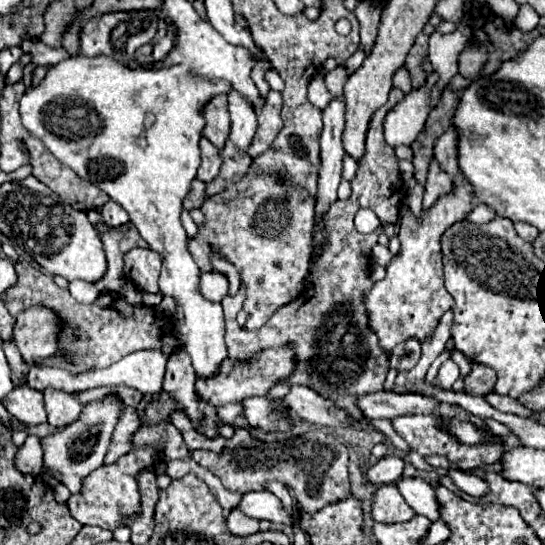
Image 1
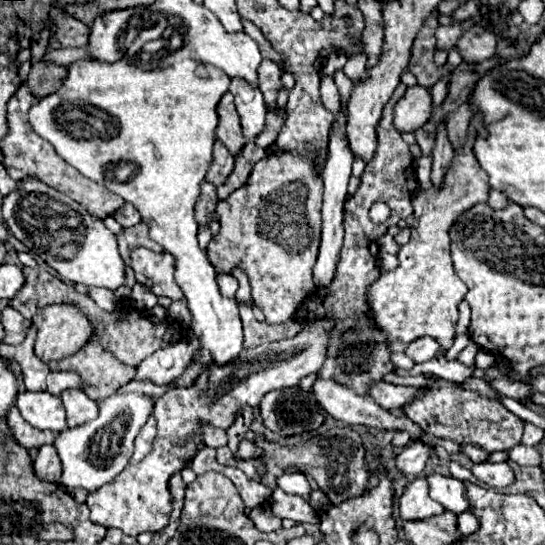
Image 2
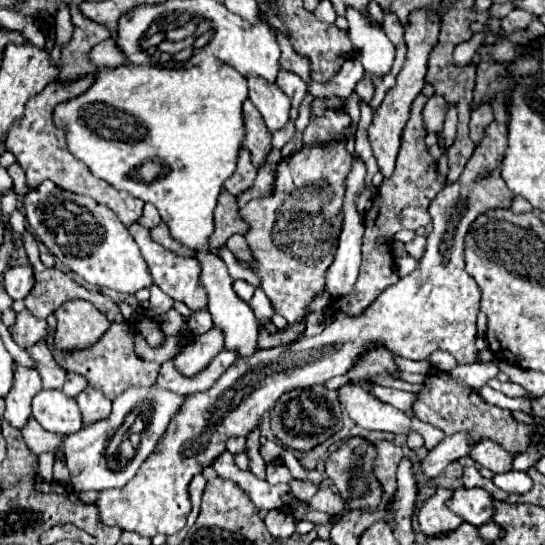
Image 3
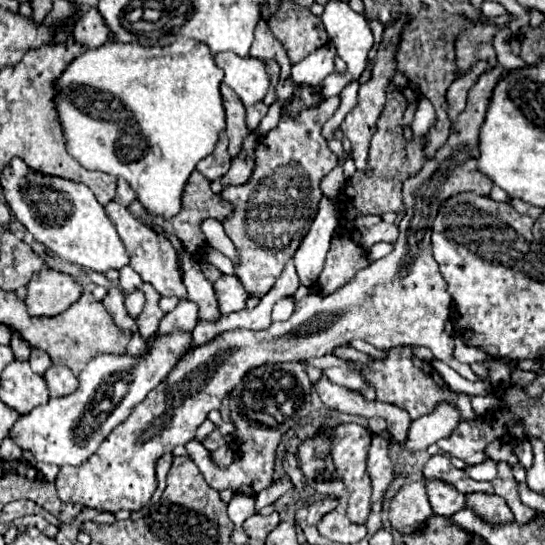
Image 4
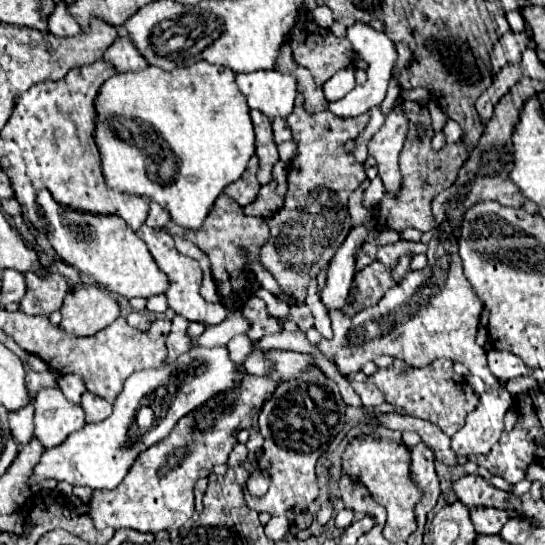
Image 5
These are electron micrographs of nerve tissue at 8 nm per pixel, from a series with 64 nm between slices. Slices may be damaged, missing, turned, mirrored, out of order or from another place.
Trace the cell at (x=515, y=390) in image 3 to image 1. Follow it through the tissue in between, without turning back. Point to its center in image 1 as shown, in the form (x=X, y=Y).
(x=504, y=404)

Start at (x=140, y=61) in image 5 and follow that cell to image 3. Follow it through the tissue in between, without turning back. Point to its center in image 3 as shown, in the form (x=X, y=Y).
(x=103, y=56)

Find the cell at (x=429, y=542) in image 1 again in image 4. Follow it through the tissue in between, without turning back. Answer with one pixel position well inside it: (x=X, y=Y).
(x=541, y=539)

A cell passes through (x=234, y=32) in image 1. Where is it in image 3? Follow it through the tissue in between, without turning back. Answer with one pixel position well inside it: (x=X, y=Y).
(x=238, y=0)

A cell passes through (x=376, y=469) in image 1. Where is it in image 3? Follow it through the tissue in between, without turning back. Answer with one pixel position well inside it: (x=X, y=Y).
(x=453, y=448)

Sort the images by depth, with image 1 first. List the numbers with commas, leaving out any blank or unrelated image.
1, 2, 3, 4, 5

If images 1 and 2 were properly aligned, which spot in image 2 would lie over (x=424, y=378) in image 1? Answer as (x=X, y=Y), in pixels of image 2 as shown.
(x=440, y=367)

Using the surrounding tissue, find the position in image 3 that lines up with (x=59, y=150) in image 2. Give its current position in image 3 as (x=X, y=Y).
(x=78, y=150)

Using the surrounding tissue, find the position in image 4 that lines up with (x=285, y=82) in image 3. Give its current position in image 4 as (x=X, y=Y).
(x=260, y=63)

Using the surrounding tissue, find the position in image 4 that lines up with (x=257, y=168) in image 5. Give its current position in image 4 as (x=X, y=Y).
(x=230, y=148)

